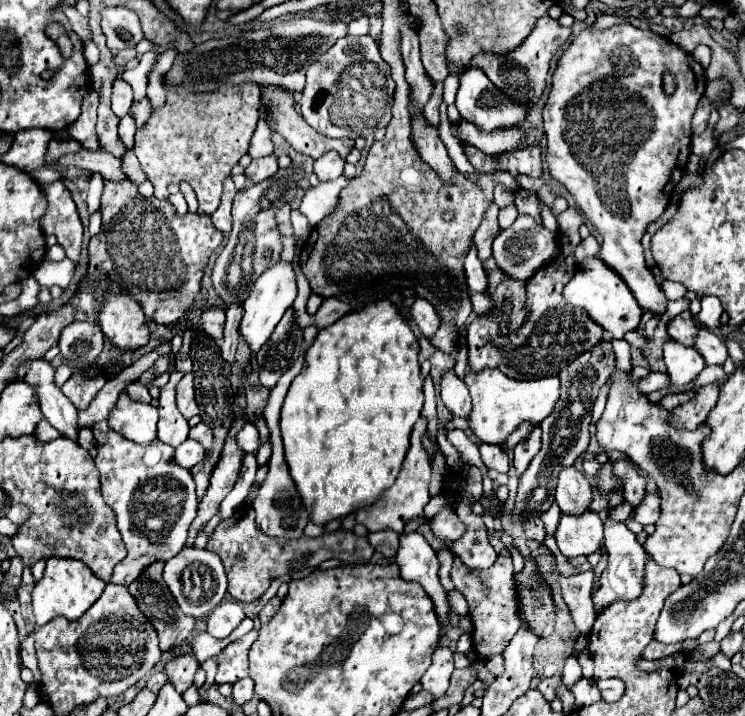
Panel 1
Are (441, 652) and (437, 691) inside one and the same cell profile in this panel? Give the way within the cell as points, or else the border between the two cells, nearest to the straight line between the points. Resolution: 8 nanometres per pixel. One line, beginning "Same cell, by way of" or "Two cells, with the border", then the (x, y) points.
Same cell, by way of (437, 674)

